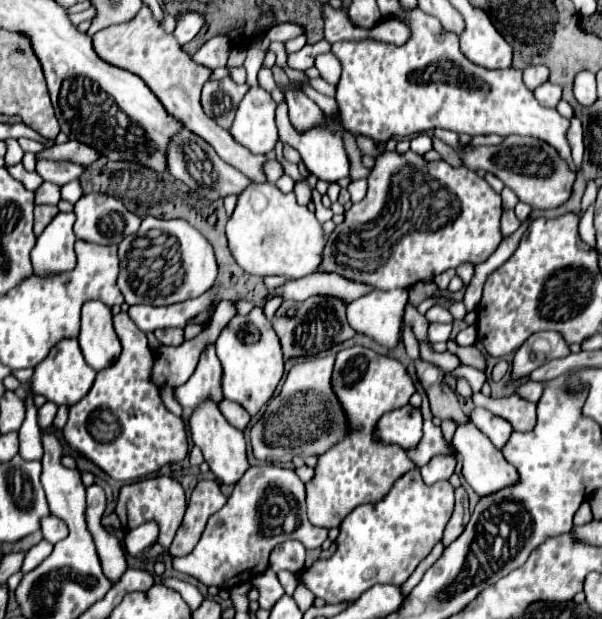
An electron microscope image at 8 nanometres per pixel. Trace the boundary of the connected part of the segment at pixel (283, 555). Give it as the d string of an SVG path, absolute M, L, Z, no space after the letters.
M286 540L278 544L270 554L270 568L274 572L290 570L298 572L304 566L304 546L298 540Z

